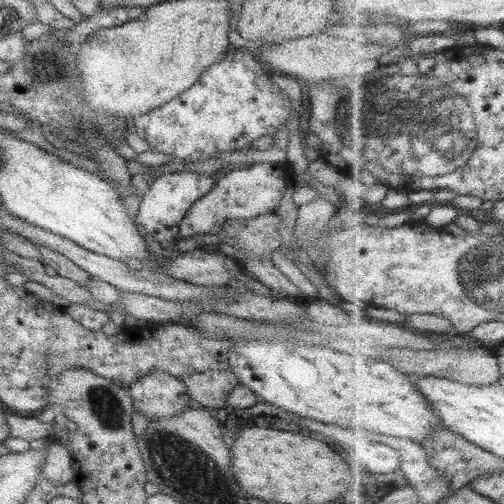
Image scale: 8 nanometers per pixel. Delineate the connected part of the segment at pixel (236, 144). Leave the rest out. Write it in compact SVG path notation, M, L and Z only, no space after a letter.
M249 47L245 48L230 48L230 52L226 52L225 58L221 62L212 64L204 73L200 75L200 78L192 85L188 90L184 90L179 95L176 95L172 100L165 102L162 106L137 116L132 121L133 130L136 131L141 138L144 138L150 146L150 150L163 152L164 154L171 154L176 160L182 162L193 162L201 158L213 158L218 153L224 151L233 151L244 148L245 146L250 146L250 143L257 138L262 138L262 136L274 136L278 129L287 122L288 117L292 112L292 107L290 107L290 97L288 94L280 89L276 83L272 82L269 70L262 64L262 61L257 57L256 53Z

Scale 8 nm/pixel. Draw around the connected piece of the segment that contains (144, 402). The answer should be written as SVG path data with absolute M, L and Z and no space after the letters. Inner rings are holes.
M153 370L150 374L139 378L134 384L128 387L128 391L129 396L135 403L135 411L142 413L149 422L158 419L180 417L182 411L186 411L186 409L191 406L190 403L192 402L192 398L187 394L184 381L163 370Z

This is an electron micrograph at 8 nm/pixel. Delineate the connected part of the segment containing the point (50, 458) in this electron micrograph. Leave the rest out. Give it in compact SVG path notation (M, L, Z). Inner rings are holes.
M65 441L61 444L48 444L46 448L48 452L41 478L46 479L50 484L68 484L74 481L76 474L74 474L71 454Z

